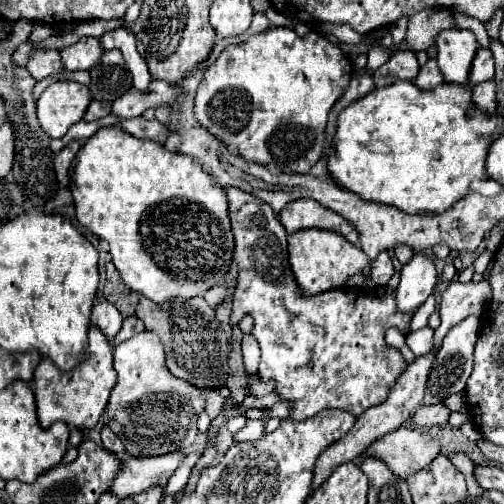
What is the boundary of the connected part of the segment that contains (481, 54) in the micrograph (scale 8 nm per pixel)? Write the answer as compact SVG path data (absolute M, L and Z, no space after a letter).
M480 47L476 51L474 61L472 61L472 69L470 69L468 81L472 85L478 85L478 83L490 81L490 79L494 79L494 57L492 57L492 51L490 49Z

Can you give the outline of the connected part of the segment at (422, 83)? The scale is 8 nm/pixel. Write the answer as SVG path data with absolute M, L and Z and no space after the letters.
M428 59L426 65L420 67L420 73L418 73L418 77L416 77L414 83L416 83L420 89L426 89L426 91L436 89L438 85L444 83L444 75L440 73L436 59Z

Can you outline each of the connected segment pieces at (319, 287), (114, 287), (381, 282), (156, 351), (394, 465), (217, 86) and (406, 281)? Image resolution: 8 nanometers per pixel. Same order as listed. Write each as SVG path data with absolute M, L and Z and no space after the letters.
M306 229L292 233L288 237L288 261L296 285L304 295L318 295L322 291L336 289L344 285L350 277L368 271L372 263L370 257L358 245L348 243L342 235L334 231L320 231L320 229Z
M106 263L104 299L110 301L114 307L118 307L122 317L134 315L134 309L136 309L136 305L140 301L140 295L124 285L124 281L120 279L120 275L118 275L118 271L116 271L116 267L112 263Z
M382 251L378 255L378 259L372 263L372 269L370 269L370 277L372 281L378 285L378 287L384 287L388 283L388 279L392 277L394 273L394 267L392 267L392 261L390 261L390 255L386 251Z
M142 331L114 347L114 369L118 383L112 389L106 417L108 427L122 439L126 453L134 457L164 455L194 443L196 419L204 409L204 395L168 371L162 343L154 333Z
M400 427L378 439L378 459L400 479L424 469L438 453L438 439L408 427Z
M272 27L266 33L250 37L242 45L232 45L218 57L218 63L206 69L196 95L194 115L214 137L224 141L224 145L234 149L242 159L270 165L282 173L308 173L322 157L328 113L346 91L350 79L350 59L320 33L310 31L304 37L298 37L290 27Z
M414 255L402 267L402 279L396 287L396 309L400 313L414 313L436 287L436 267L428 255Z

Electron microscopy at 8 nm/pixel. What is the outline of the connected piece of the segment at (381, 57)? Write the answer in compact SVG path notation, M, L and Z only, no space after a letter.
M370 49L368 52L368 64L367 68L370 71L375 71L378 67L382 66L391 56L391 52L388 50L382 51L382 49Z

